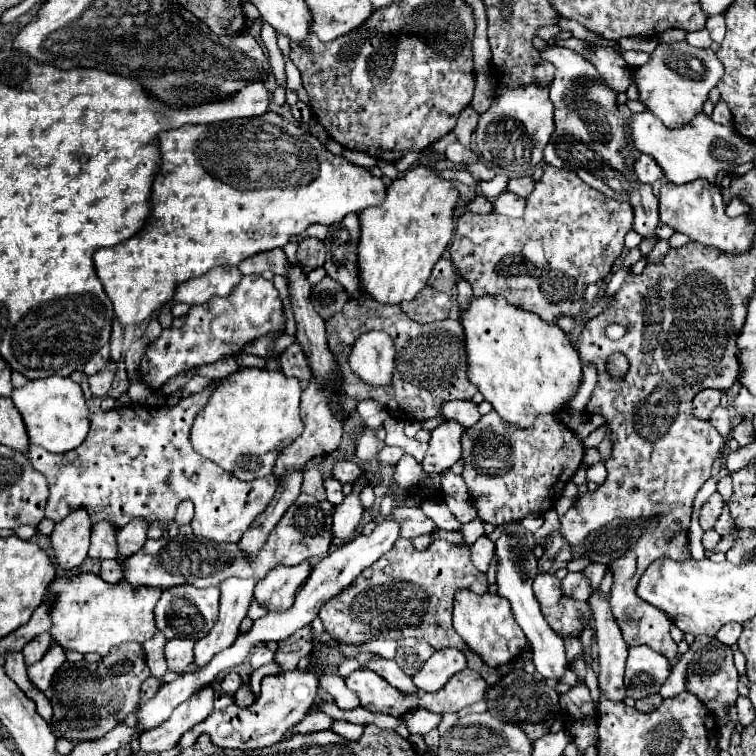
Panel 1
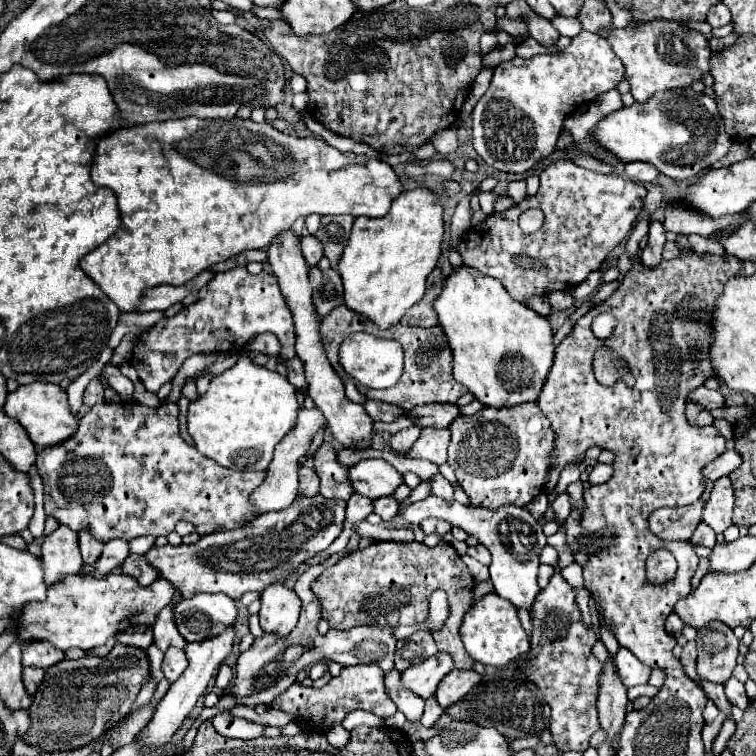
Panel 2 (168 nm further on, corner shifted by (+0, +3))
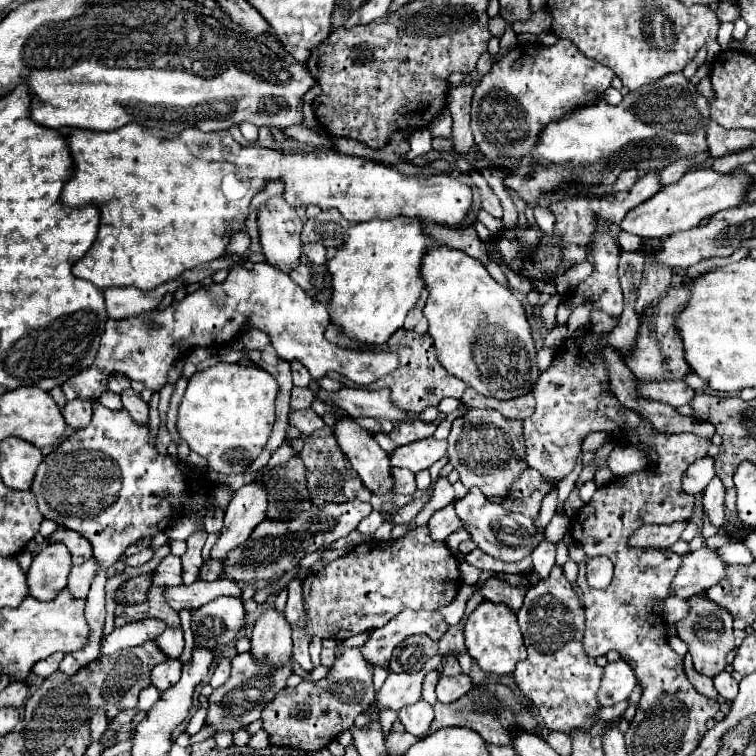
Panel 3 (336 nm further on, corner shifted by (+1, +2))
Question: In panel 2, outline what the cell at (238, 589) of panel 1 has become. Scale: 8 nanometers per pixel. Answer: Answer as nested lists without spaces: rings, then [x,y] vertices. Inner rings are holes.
[[[226,628],[226,632],[222,632],[220,636],[216,636],[212,640],[194,642],[194,644],[188,644],[184,648],[184,652],[188,656],[188,662],[190,662],[188,668],[184,670],[184,674],[176,682],[170,684],[166,696],[160,700],[160,704],[158,704],[158,708],[154,712],[154,720],[150,720],[150,724],[146,724],[146,728],[142,728],[142,734],[138,734],[136,742],[144,744],[146,750],[160,750],[160,748],[164,748],[166,744],[172,742],[174,732],[180,728],[180,724],[186,720],[186,716],[194,710],[198,698],[204,696],[214,672],[224,662],[224,658],[232,652],[234,636],[236,636],[236,630],[234,628]]]

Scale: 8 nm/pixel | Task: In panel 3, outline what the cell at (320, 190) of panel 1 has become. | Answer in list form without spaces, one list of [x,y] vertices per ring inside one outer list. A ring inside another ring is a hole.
[[[129,123],[115,131],[73,131],[69,135],[69,147],[75,159],[75,175],[65,185],[61,201],[71,207],[81,203],[95,203],[101,209],[99,235],[93,247],[81,261],[73,265],[73,275],[91,281],[99,289],[109,287],[139,287],[155,289],[183,271],[201,263],[209,263],[225,255],[233,233],[245,229],[249,217],[249,203],[267,183],[283,183],[283,199],[293,207],[319,205],[321,211],[339,209],[351,223],[371,219],[391,219],[397,215],[431,219],[437,223],[457,225],[471,207],[471,187],[459,179],[433,177],[415,179],[405,177],[389,165],[339,153],[337,149],[317,149],[309,153],[265,149],[257,145],[239,145],[227,131],[203,133],[197,127],[187,127],[177,135],[159,133],[159,129],[145,129],[137,123]]]

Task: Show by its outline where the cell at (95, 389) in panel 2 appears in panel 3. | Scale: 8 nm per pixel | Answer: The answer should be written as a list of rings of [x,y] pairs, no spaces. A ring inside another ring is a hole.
[[[73,399],[73,401],[67,401],[65,409],[61,411],[65,421],[67,421],[67,425],[73,427],[73,429],[81,429],[83,425],[89,425],[91,415],[93,415],[91,403],[93,403],[93,399]]]

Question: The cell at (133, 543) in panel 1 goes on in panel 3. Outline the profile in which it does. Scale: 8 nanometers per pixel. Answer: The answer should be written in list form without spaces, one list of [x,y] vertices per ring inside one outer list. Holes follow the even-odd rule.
[[[91,557],[89,561],[85,561],[83,565],[71,569],[67,587],[69,587],[69,591],[73,593],[73,597],[79,597],[79,599],[81,599],[81,597],[87,597],[89,585],[93,583],[97,571],[99,571],[99,565],[97,565],[97,561],[95,561],[93,557]]]

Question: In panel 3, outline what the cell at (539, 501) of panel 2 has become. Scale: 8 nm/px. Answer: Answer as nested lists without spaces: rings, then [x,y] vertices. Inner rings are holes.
[[[543,535],[541,543],[531,553],[531,559],[533,559],[533,565],[535,565],[535,573],[539,575],[541,581],[549,577],[549,573],[551,573],[551,569],[555,565],[555,547],[557,547],[557,543],[547,541],[545,535]]]

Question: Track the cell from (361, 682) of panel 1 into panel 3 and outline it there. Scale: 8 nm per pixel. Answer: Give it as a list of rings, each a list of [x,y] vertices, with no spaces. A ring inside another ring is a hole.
[[[357,647],[347,649],[329,675],[317,683],[303,681],[297,687],[285,687],[263,709],[263,727],[271,735],[273,745],[289,745],[303,751],[317,751],[327,747],[339,733],[349,729],[359,713],[363,713],[371,701],[375,701],[373,689],[373,665],[361,657]]]

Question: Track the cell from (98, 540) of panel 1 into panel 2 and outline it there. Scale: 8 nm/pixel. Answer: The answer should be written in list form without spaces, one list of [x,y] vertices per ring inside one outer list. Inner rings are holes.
[[[78,532],[78,546],[80,546],[80,554],[82,554],[84,564],[94,564],[102,554],[104,544],[94,540],[88,532]]]

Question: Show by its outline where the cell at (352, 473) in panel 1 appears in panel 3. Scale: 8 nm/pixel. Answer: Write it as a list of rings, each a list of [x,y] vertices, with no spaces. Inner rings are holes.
[[[391,467],[391,477],[393,477],[393,491],[395,493],[399,493],[399,495],[413,495],[417,491],[415,475],[409,469]]]

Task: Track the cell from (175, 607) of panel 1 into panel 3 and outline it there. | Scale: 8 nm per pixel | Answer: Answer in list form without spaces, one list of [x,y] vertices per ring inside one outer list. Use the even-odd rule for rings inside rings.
[[[217,597],[201,605],[191,615],[191,631],[195,645],[219,647],[235,641],[235,635],[245,623],[245,609],[239,597]]]

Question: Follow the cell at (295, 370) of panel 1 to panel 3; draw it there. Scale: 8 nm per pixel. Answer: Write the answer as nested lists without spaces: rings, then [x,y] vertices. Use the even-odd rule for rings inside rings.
[[[291,361],[291,373],[293,373],[293,385],[309,387],[311,377],[309,377],[309,371],[305,369],[305,365],[301,365],[299,361]]]

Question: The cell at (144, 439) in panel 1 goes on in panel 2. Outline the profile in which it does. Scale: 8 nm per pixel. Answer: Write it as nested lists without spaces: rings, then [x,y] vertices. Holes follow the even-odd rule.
[[[100,402],[84,418],[70,440],[38,452],[36,458],[44,482],[44,508],[60,524],[74,532],[86,530],[98,542],[114,538],[130,542],[138,536],[168,536],[176,522],[186,520],[196,526],[198,534],[210,534],[220,528],[242,528],[242,522],[256,518],[248,504],[250,492],[262,484],[266,472],[240,472],[218,466],[188,446],[178,432],[178,404],[148,408],[138,402]]]

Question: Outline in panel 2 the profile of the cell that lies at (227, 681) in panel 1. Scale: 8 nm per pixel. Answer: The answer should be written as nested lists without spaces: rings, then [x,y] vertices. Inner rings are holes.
[[[222,664],[218,670],[218,676],[216,676],[216,686],[226,690],[230,686],[230,680],[232,680],[232,668],[228,664]]]

